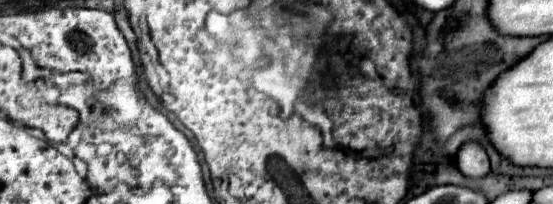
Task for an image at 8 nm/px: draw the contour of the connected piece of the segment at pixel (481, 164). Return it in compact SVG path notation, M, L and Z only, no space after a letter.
M466 144L458 152L458 170L468 178L482 178L490 172L486 152L478 144Z

